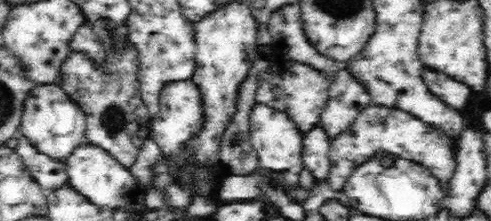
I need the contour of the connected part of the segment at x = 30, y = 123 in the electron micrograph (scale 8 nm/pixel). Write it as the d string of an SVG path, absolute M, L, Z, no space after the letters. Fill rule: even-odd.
M60 82L36 84L25 100L19 134L25 135L42 153L65 161L75 148L87 141L86 124L84 110L69 96Z

